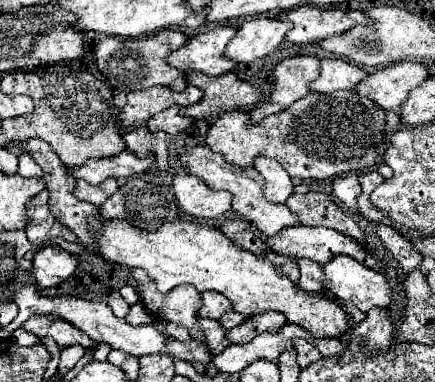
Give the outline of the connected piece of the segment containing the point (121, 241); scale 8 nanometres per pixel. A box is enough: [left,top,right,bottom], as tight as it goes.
[87,217,349,337]

